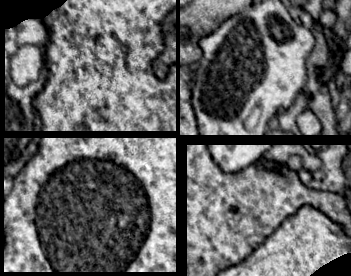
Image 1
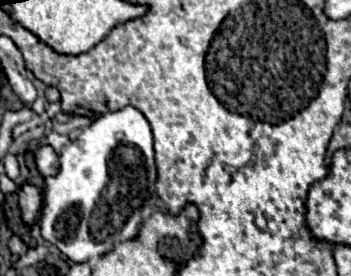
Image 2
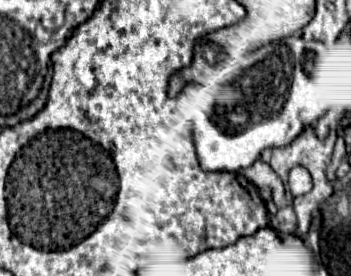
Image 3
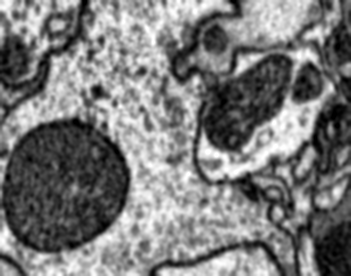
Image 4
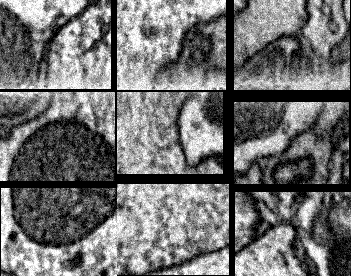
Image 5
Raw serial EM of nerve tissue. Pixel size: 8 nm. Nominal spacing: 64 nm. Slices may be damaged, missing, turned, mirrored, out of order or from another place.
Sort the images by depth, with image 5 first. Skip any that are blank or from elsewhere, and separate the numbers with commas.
5, 3, 1, 4, 2

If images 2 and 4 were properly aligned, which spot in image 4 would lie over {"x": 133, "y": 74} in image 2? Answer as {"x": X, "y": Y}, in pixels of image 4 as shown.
{"x": 197, "y": 212}

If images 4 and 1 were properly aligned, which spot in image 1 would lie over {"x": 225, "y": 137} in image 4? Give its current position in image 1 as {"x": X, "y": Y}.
{"x": 225, "y": 111}

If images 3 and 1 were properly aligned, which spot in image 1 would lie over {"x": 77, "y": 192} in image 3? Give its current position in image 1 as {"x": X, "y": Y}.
{"x": 108, "y": 215}

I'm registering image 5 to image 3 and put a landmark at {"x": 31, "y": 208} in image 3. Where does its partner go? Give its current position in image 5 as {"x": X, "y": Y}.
{"x": 36, "y": 206}

